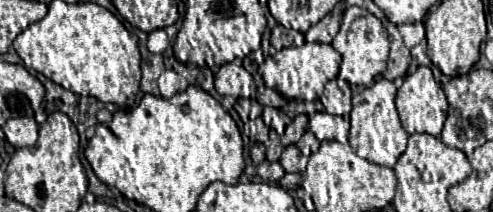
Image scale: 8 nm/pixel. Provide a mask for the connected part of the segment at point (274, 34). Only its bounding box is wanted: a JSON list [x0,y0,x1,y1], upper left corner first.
[271,25,305,51]

